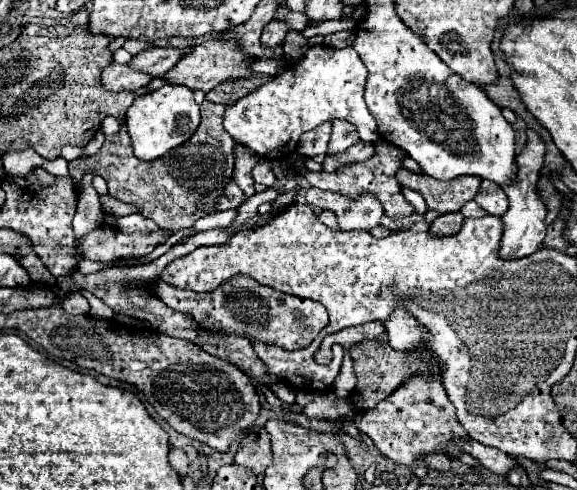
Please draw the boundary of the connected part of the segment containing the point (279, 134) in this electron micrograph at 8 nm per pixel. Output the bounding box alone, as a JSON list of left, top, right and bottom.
[223,45,379,161]

